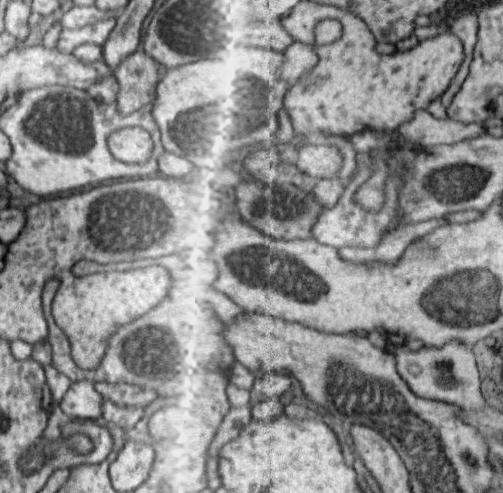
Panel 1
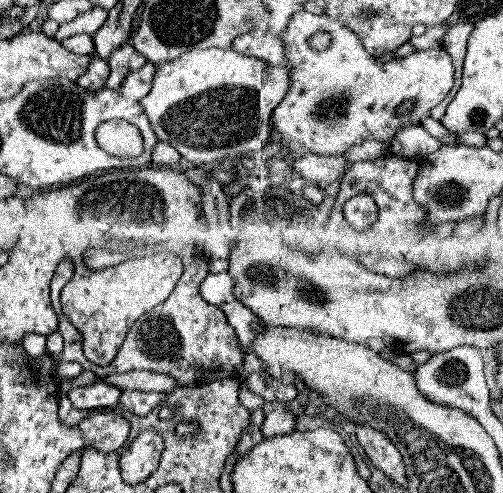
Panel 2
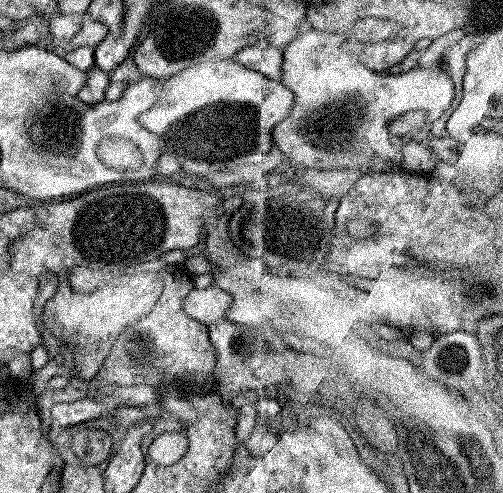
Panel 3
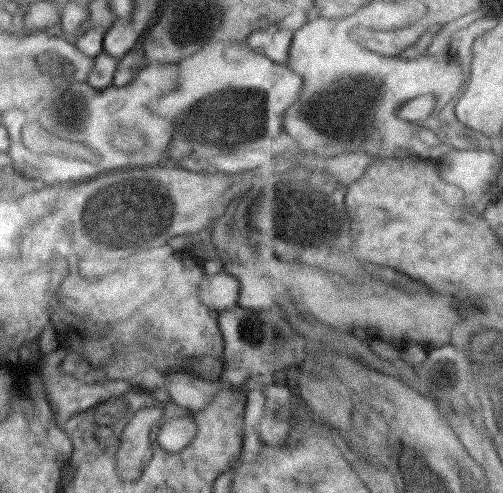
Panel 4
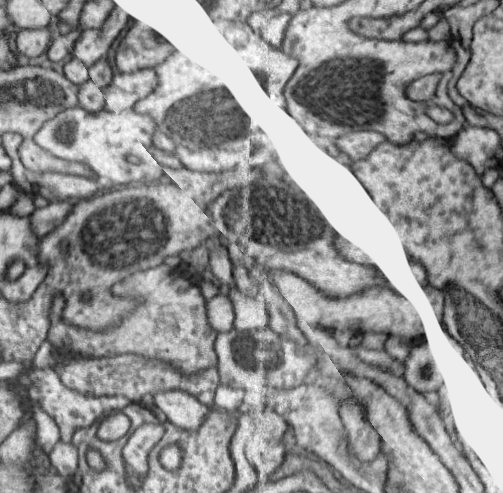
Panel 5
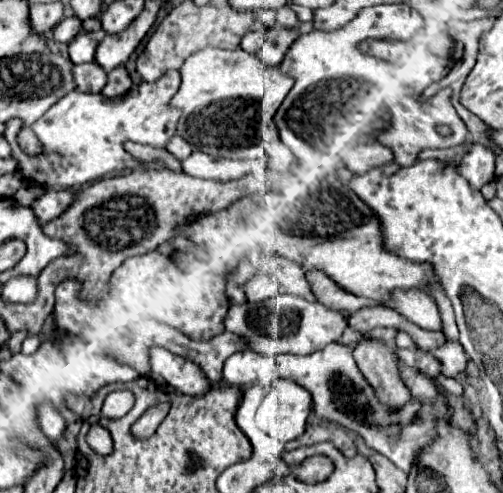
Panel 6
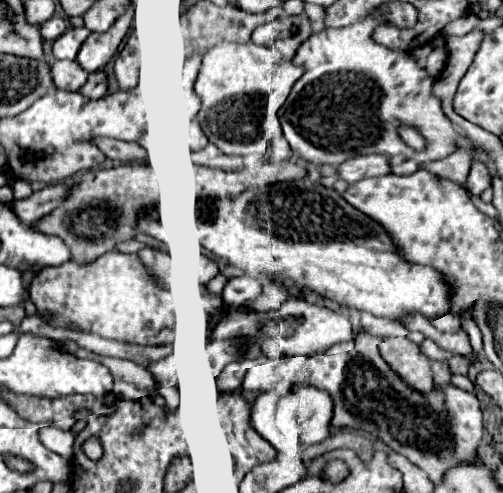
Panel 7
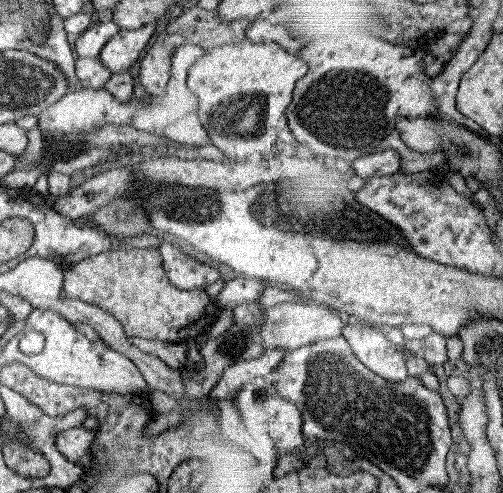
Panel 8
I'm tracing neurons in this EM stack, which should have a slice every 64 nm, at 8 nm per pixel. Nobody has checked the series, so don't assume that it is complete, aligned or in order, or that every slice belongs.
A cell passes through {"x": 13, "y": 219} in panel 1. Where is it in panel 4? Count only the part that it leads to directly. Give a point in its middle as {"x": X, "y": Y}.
{"x": 36, "y": 204}

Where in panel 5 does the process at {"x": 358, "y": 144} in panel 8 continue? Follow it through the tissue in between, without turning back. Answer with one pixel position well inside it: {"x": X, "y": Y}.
{"x": 348, "y": 85}

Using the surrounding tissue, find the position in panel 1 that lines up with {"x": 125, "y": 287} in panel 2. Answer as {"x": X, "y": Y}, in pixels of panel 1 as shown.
{"x": 116, "y": 298}

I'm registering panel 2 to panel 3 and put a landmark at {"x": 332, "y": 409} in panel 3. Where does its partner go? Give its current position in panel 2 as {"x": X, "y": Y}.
{"x": 332, "y": 423}

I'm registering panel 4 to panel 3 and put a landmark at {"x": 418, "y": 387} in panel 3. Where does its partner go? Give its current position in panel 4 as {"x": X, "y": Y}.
{"x": 409, "y": 402}

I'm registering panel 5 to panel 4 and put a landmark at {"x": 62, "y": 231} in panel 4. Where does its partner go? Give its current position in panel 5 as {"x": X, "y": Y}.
{"x": 58, "y": 252}

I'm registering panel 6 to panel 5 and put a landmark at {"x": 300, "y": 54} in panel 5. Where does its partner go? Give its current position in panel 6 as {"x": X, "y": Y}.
{"x": 298, "y": 74}

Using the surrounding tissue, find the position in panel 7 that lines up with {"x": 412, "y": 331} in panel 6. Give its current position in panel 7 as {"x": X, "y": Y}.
{"x": 432, "y": 333}

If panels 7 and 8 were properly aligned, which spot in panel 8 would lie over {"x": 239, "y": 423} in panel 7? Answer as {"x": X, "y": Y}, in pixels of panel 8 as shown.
{"x": 210, "y": 428}

